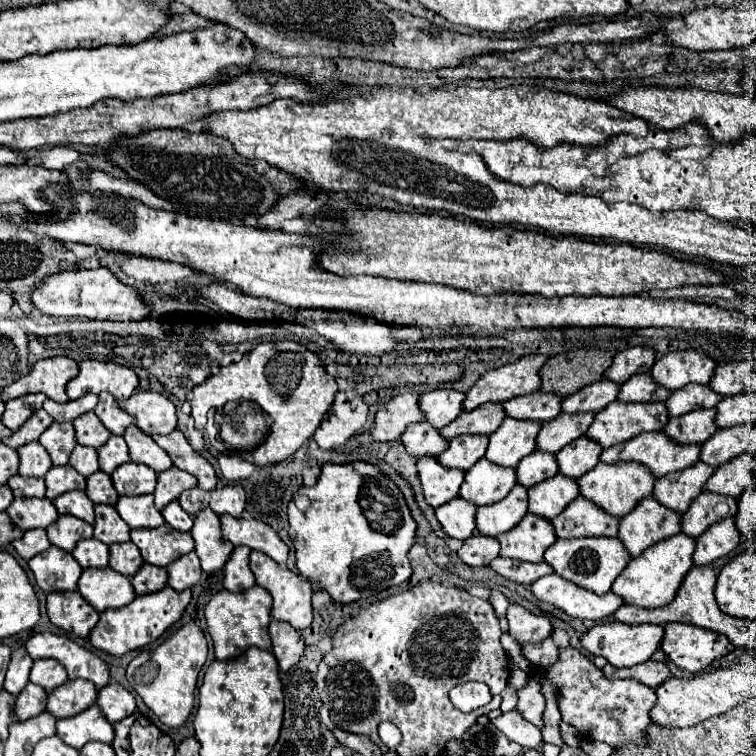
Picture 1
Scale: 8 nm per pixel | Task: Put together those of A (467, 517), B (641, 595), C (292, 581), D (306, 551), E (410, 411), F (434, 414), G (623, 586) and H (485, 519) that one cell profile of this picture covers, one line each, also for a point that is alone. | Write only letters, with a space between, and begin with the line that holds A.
A
B G
C
D
E
F
H

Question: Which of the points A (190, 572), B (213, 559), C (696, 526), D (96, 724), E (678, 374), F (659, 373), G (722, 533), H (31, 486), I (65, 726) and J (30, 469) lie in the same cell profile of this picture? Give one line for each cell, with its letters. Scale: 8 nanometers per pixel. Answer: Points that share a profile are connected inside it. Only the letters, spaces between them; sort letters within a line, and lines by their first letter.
A
B
C
D I
E F
G
H
J

